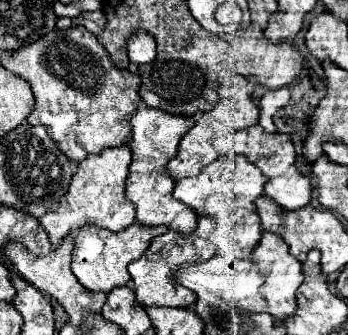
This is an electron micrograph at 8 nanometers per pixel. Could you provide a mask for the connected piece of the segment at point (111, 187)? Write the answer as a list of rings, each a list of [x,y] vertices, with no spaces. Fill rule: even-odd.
[[[128,145],[104,149],[98,155],[86,157],[72,177],[68,193],[62,197],[56,211],[48,211],[42,217],[42,227],[46,229],[52,247],[58,247],[66,235],[76,235],[84,225],[96,225],[110,231],[122,231],[136,221],[134,205],[124,197],[124,181],[128,177],[128,165],[132,161],[132,153]]]

